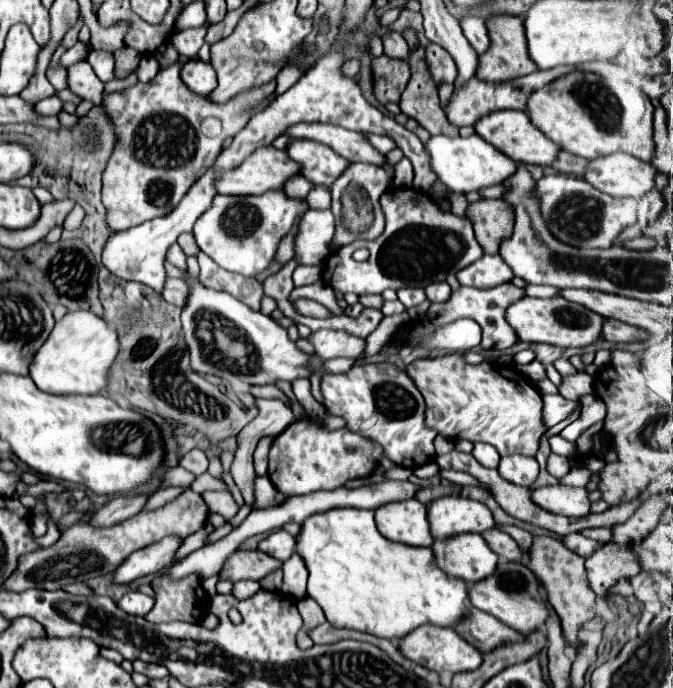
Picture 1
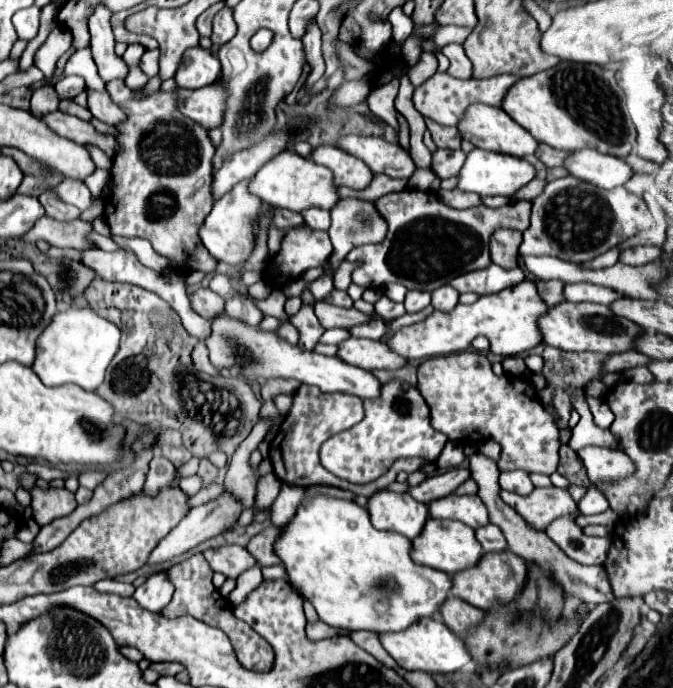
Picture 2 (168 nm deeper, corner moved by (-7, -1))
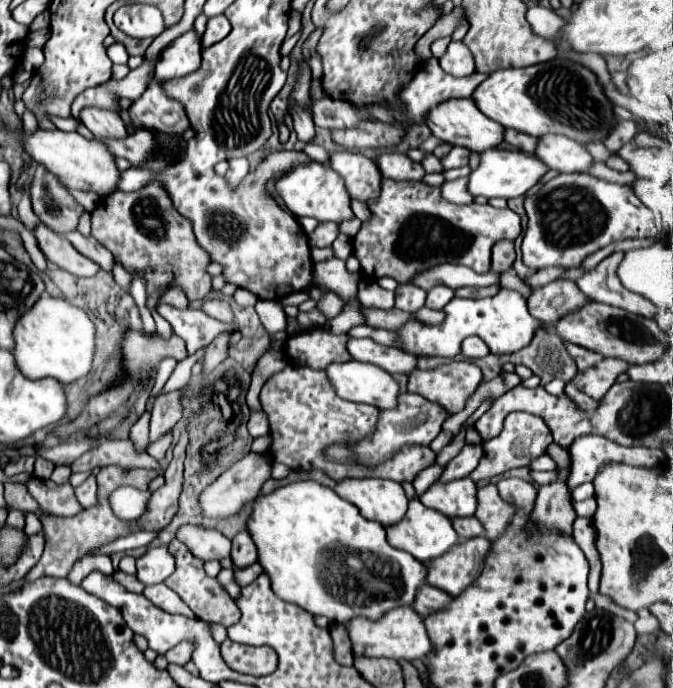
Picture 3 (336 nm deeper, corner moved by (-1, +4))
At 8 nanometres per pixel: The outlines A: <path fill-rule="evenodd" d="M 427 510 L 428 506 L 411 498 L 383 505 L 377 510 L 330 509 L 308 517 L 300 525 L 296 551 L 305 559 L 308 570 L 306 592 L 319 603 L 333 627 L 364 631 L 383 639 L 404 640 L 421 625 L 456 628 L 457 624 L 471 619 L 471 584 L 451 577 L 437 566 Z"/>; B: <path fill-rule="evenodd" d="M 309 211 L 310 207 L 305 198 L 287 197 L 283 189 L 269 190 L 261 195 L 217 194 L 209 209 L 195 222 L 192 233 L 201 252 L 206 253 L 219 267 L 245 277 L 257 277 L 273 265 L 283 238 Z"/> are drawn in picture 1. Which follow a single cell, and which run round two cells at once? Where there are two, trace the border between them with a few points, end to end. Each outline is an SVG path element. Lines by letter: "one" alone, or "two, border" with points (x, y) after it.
A: two, border (375, 510), (373, 518), (376, 528), (389, 540), (411, 546), (429, 546), (431, 548)
B: one

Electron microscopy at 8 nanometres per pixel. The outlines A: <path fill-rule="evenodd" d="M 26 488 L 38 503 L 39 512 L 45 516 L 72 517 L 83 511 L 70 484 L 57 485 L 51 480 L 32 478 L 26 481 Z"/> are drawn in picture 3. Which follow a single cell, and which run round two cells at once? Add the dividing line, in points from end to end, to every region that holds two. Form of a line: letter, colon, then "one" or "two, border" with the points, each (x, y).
A: one

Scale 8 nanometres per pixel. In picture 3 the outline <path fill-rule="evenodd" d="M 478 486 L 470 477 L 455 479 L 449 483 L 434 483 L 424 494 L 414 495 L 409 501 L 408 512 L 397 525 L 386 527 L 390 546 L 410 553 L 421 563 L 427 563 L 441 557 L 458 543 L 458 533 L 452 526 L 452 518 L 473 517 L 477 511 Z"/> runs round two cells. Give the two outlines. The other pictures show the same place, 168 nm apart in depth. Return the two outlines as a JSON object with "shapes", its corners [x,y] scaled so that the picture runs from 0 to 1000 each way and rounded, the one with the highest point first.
{"shapes":[[[[695,692],[667,702],[648,701],[623,724],[632,737],[669,753],[703,751],[709,743],[710,709]]],[[[615,719],[612,728],[608,728],[606,744],[597,757],[591,759],[590,763],[574,766],[574,773],[579,794],[609,804],[611,810],[621,813],[626,818],[634,818],[655,810],[684,789],[681,775],[672,765],[672,753],[632,737],[621,719]]]]}

